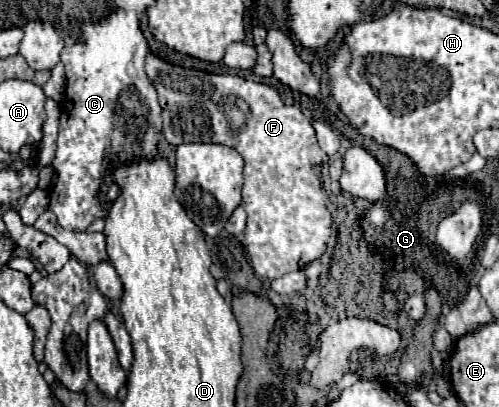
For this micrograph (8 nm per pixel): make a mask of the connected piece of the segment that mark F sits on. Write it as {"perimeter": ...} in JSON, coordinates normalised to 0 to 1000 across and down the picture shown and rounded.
{"perimeter":[[[295,135],[291,174],[315,219],[319,258],[327,263],[327,332],[343,356],[363,351],[439,351],[467,361],[491,396],[487,415],[487,489],[483,504],[495,518],[491,617],[503,631],[503,651],[519,686],[555,686],[583,666],[611,661],[623,641],[651,622],[655,587],[663,577],[663,528],[651,509],[643,445],[631,410],[655,396],[655,381],[639,366],[631,317],[599,263],[571,258],[559,229],[527,204],[495,199],[475,184],[427,184],[391,170],[367,170],[331,155],[311,135]]]}

